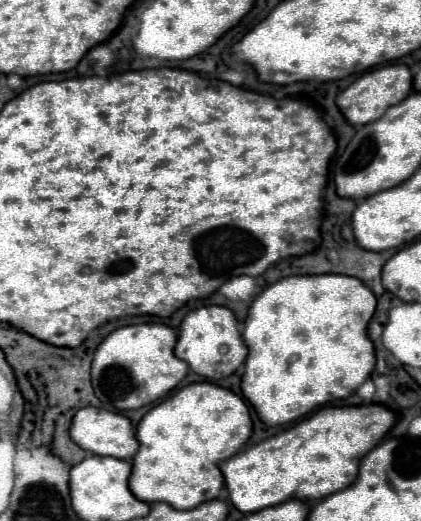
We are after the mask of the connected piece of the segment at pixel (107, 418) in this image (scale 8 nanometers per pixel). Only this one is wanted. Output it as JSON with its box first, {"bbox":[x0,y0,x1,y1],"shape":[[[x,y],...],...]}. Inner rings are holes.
{"bbox":[70,408,138,460],"shape":[[[80,408],[70,424],[70,438],[86,452],[98,456],[112,456],[120,460],[130,460],[138,452],[138,440],[134,438],[134,428],[130,420],[118,412],[108,412],[100,408]]]}

